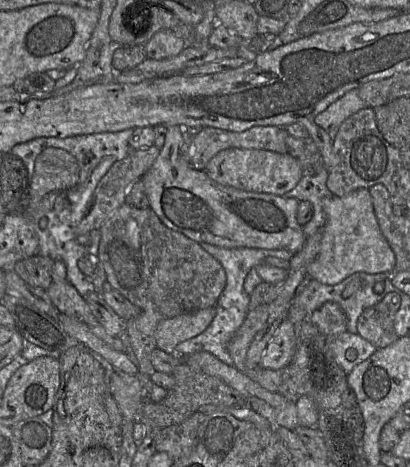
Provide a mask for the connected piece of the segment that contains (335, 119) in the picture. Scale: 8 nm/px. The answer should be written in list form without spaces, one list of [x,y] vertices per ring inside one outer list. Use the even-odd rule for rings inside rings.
[[[350,90],[315,117],[315,123],[325,130],[333,140],[341,124],[359,110],[367,107],[358,90]]]

